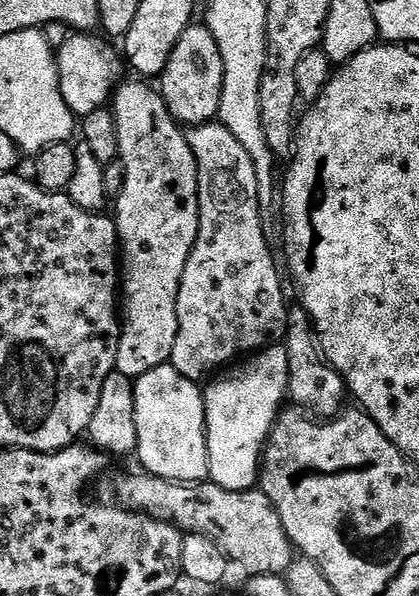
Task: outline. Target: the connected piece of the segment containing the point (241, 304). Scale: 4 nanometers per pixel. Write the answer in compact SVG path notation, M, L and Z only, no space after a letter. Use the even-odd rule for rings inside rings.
M219 123L193 125L186 136L190 151L194 151L200 176L200 226L198 239L190 251L190 259L186 259L182 283L178 287L176 310L180 334L178 339L174 339L170 364L186 375L186 379L200 383L211 378L219 365L227 366L245 355L255 355L269 345L277 344L288 332L290 302L284 298L284 285L280 282L280 269L272 254L275 253L273 246L266 243L266 235L262 231L258 175L254 171L254 163L250 163L250 155L246 155L246 147L242 147L242 143L230 135L228 128Z

